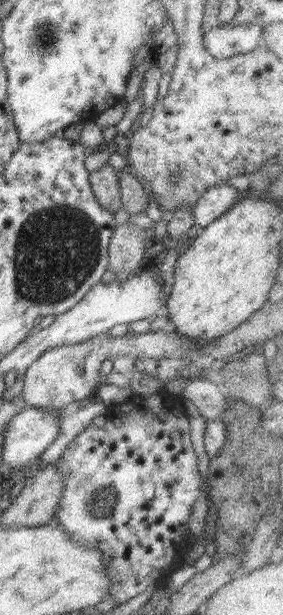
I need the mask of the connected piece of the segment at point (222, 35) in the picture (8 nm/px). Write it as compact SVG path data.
M260 24L218 25L203 33L204 48L216 59L248 53L262 45L262 32Z

